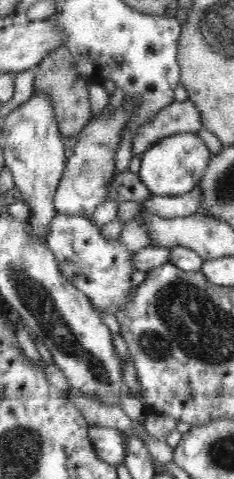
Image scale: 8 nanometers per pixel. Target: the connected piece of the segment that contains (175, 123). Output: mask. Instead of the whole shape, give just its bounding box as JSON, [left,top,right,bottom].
[132,101,203,156]

